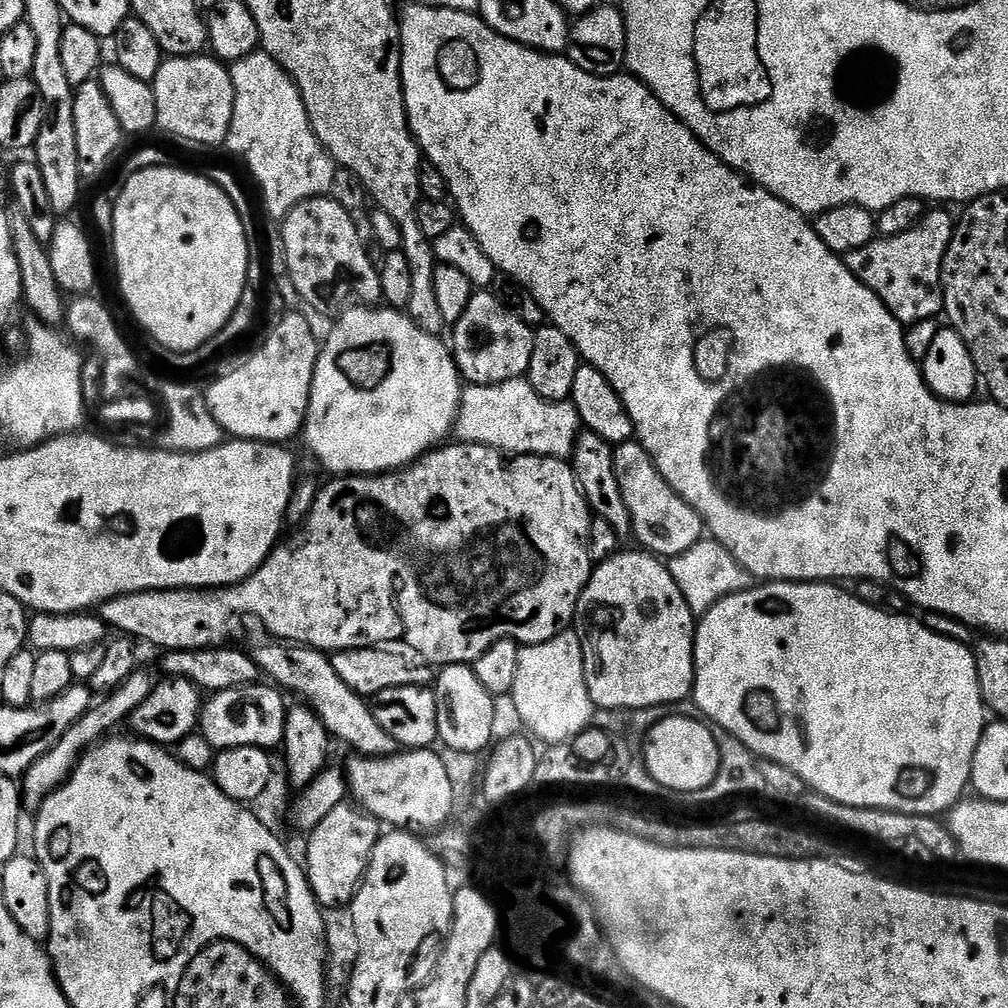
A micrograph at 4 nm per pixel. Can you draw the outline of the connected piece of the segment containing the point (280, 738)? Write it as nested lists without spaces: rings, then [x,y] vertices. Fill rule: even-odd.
[[[264,682],[247,684],[234,690],[213,692],[203,701],[199,731],[217,750],[254,746],[265,750],[279,749],[284,743],[289,705],[284,704],[285,693],[279,687]]]

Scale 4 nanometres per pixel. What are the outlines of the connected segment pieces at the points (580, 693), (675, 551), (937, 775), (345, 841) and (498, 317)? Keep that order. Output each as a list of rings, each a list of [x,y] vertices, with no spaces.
[[[565,630],[541,644],[521,647],[511,700],[521,722],[529,728],[527,731],[537,741],[545,740],[545,745],[567,744],[590,727],[594,720],[594,705],[586,686],[579,631]]]
[[[635,439],[615,445],[614,474],[618,474],[618,486],[622,486],[622,498],[630,510],[632,536],[641,549],[660,558],[671,558],[690,550],[705,539],[704,520],[687,502],[672,489],[670,482],[662,478],[654,458]]]
[[[764,582],[759,586],[749,588],[746,592],[739,592],[733,596],[722,598],[722,602],[715,604],[705,616],[699,617],[696,626],[696,641],[694,642],[694,662],[696,663],[696,682],[694,685],[695,702],[700,708],[701,713],[703,713],[717,729],[734,734],[734,738],[738,738],[757,757],[763,758],[763,756],[765,756],[763,758],[765,761],[786,766],[786,770],[793,772],[815,795],[825,796],[834,802],[845,804],[851,808],[883,808],[886,812],[909,812],[915,816],[939,817],[941,814],[947,813],[949,810],[955,808],[961,797],[965,795],[972,778],[970,766],[974,762],[974,750],[978,750],[978,738],[982,734],[986,723],[986,705],[984,696],[980,693],[976,657],[973,649],[971,647],[967,648],[964,644],[959,644],[956,640],[951,640],[948,636],[939,636],[934,629],[927,628],[926,625],[919,624],[916,620],[911,620],[911,615],[893,614],[891,612],[878,610],[874,606],[866,606],[866,602],[859,600],[851,591],[843,592],[840,588],[843,587],[837,586],[832,582]]]
[[[348,802],[334,806],[334,810],[330,810],[330,814],[326,814],[326,818],[322,818],[322,822],[318,822],[318,826],[307,833],[308,864],[306,860],[306,871],[308,881],[312,887],[312,893],[325,909],[336,908],[339,904],[348,906],[356,899],[356,893],[360,891],[360,885],[364,883],[368,863],[372,861],[372,851],[380,841],[381,835],[380,821],[375,816],[369,816],[367,812]]]
[[[476,290],[470,306],[456,324],[451,325],[450,347],[456,369],[469,385],[501,384],[527,377],[530,353],[534,351],[534,330],[496,297],[495,291]]]

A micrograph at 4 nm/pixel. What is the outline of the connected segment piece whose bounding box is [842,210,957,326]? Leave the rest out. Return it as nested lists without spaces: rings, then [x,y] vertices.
[[[925,211],[924,216],[906,234],[886,236],[871,240],[858,250],[843,253],[842,259],[852,273],[875,294],[890,310],[890,314],[902,326],[911,326],[923,320],[935,320],[944,310],[944,291],[942,290],[942,262],[946,250],[956,233],[957,221],[948,212]]]

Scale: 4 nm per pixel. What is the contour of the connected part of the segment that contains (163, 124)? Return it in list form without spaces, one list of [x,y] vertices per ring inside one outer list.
[[[208,54],[165,59],[151,85],[154,102],[158,106],[156,122],[159,131],[169,132],[170,135],[177,136],[180,140],[189,140],[192,144],[223,145],[227,141],[234,114],[234,86],[231,71],[221,61]]]

